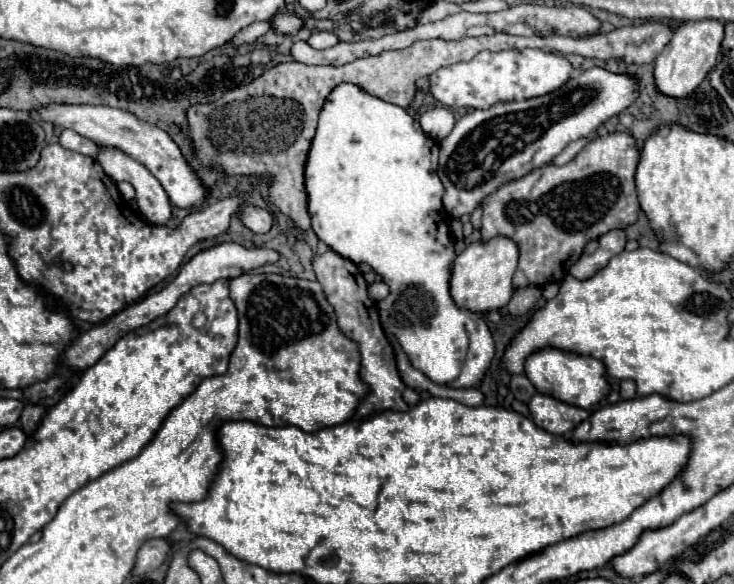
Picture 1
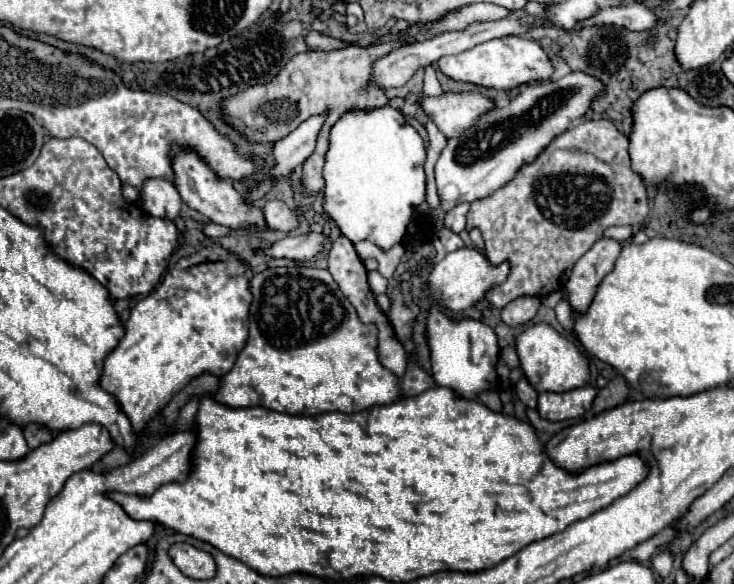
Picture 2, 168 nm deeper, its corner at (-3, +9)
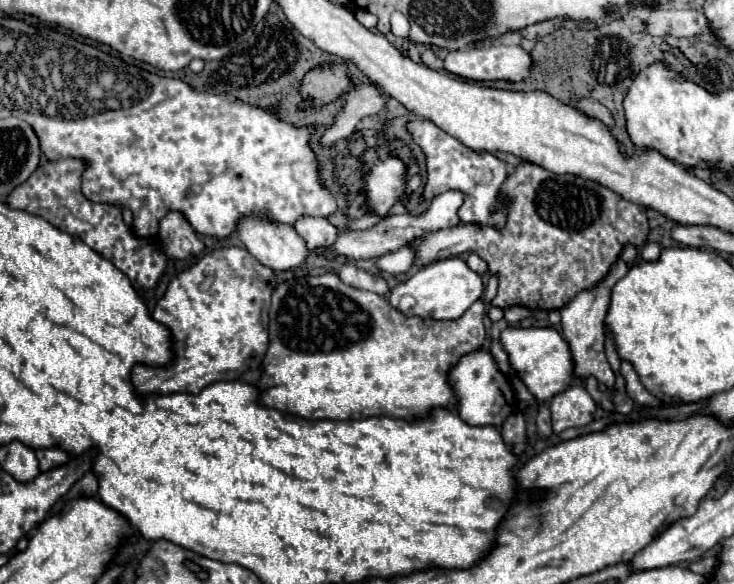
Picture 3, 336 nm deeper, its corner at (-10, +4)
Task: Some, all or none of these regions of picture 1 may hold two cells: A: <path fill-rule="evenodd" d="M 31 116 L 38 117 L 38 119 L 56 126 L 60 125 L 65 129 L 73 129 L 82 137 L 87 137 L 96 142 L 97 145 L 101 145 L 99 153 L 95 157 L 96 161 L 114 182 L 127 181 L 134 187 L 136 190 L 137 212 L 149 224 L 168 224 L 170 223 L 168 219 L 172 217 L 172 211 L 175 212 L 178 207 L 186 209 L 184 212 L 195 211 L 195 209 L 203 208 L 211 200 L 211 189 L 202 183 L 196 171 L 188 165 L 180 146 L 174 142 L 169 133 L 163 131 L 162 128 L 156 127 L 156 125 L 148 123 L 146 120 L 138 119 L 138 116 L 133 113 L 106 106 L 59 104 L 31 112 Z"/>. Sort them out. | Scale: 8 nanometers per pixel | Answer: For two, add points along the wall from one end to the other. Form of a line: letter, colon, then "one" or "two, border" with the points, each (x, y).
A: two, border (101, 146), (113, 146), (138, 160), (159, 182), (174, 209)

